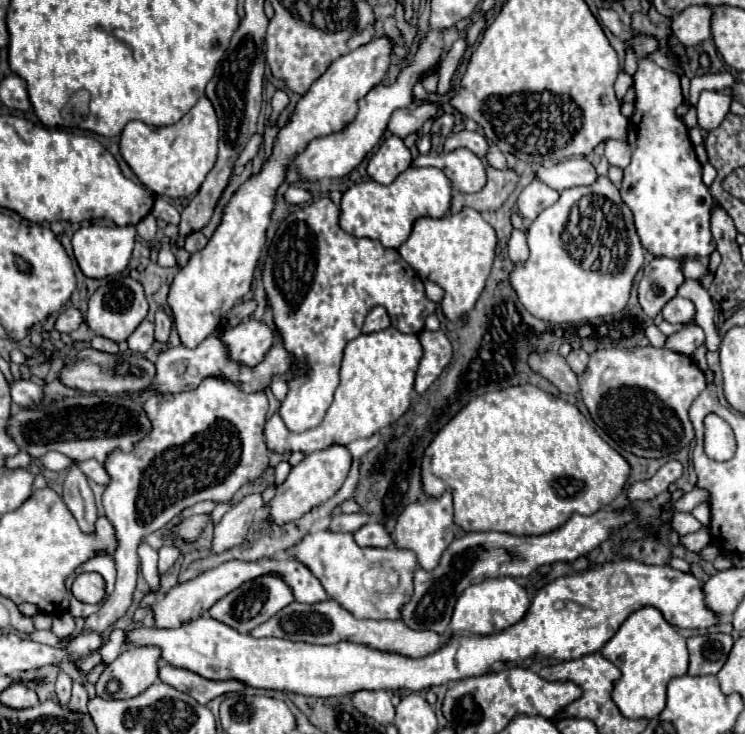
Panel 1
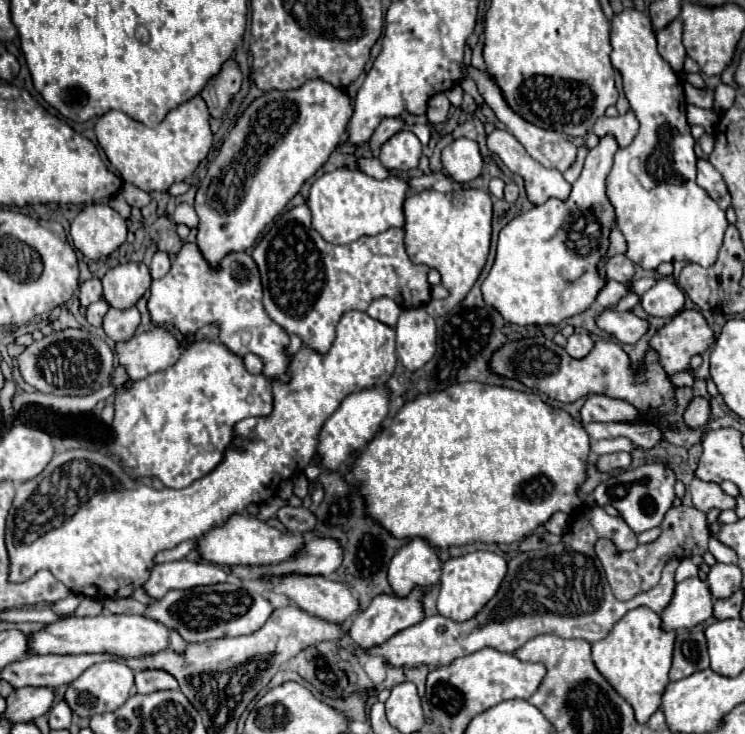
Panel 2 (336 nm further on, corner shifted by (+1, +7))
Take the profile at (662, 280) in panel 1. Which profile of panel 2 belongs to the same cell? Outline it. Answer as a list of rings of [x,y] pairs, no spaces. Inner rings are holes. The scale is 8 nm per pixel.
[[[607,280],[605,288],[597,296],[597,302],[603,308],[613,308],[627,294],[631,294],[631,286],[629,284],[621,284],[621,282],[615,282],[615,280]]]

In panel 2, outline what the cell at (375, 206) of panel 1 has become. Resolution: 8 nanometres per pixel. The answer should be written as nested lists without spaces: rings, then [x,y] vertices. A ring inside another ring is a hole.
[[[339,168],[317,178],[311,186],[307,204],[313,214],[313,228],[331,244],[349,244],[361,236],[375,236],[389,228],[403,228],[403,202],[409,184],[399,176],[375,180],[353,168]]]

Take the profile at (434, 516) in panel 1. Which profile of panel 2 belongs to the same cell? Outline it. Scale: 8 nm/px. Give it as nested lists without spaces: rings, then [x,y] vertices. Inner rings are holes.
[[[411,538],[401,546],[389,564],[389,584],[397,596],[405,596],[413,586],[429,590],[441,576],[441,560],[425,538]]]

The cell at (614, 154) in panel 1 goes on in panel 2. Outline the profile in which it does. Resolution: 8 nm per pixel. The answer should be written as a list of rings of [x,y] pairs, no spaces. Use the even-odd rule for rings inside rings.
[[[627,112],[625,116],[615,116],[615,118],[609,118],[609,116],[603,116],[599,118],[599,122],[595,122],[595,126],[591,128],[599,138],[611,134],[615,136],[617,144],[621,148],[629,146],[637,134],[637,128],[639,128],[639,122],[635,118],[633,112]]]

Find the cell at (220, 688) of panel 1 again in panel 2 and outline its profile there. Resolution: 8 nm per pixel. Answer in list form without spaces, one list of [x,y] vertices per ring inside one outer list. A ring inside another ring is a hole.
[[[137,670],[135,688],[139,694],[149,694],[157,690],[177,690],[179,682],[175,682],[175,676],[165,670]]]

